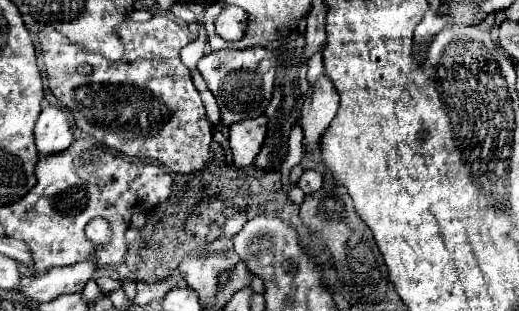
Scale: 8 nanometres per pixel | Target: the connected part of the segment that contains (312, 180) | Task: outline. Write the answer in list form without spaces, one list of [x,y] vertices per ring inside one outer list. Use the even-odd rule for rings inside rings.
[[[307,170],[307,172],[303,172],[303,176],[301,176],[299,182],[297,182],[297,186],[299,186],[305,194],[313,194],[313,192],[317,192],[317,190],[321,188],[321,184],[323,184],[323,176],[321,176],[319,172],[315,172],[315,170]]]

